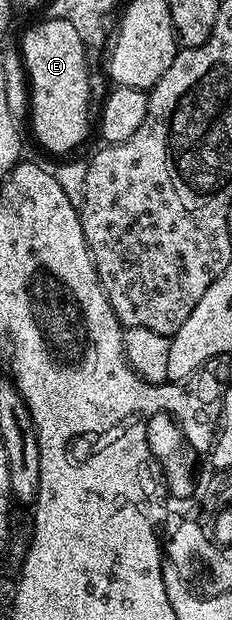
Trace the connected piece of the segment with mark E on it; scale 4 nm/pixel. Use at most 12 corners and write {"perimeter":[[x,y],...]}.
{"perimeter":[[65,20],[24,36],[32,132],[72,154],[92,98],[82,38]]}

